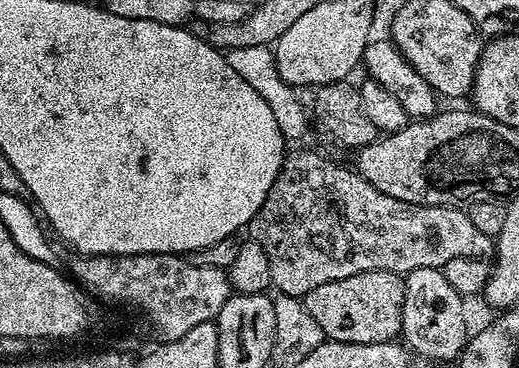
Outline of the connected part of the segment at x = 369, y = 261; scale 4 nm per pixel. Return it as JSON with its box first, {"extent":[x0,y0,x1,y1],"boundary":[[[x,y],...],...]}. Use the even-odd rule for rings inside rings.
{"extent":[247,150,491,297],"boundary":[[[290,150],[288,154],[285,156],[285,160],[283,161],[283,165],[281,166],[281,172],[275,177],[275,181],[271,185],[271,189],[267,193],[267,197],[263,201],[263,205],[256,211],[255,217],[252,218],[252,221],[249,223],[247,228],[248,238],[257,243],[262,249],[263,253],[267,253],[267,265],[271,269],[271,277],[269,278],[270,284],[274,288],[278,287],[276,290],[283,295],[295,295],[298,297],[304,297],[307,293],[311,293],[311,289],[319,289],[319,285],[327,285],[327,281],[335,281],[336,279],[342,279],[343,277],[351,277],[355,273],[359,273],[360,271],[390,271],[391,273],[395,273],[399,276],[406,276],[410,271],[414,271],[415,269],[423,269],[424,267],[436,267],[438,269],[443,268],[447,265],[447,261],[451,261],[451,257],[471,257],[472,259],[482,258],[486,253],[485,250],[490,250],[491,247],[491,239],[490,236],[484,235],[483,233],[479,233],[479,229],[475,229],[475,225],[471,222],[471,217],[464,210],[461,211],[457,207],[433,207],[434,205],[415,205],[414,203],[408,203],[407,201],[399,201],[395,197],[387,197],[387,193],[379,193],[379,189],[375,189],[375,185],[371,185],[368,183],[364,177],[359,174],[356,170],[350,169],[348,171],[345,167],[340,167],[337,163],[332,163],[329,159],[324,159],[321,155],[316,155],[313,151],[293,151]]]}

